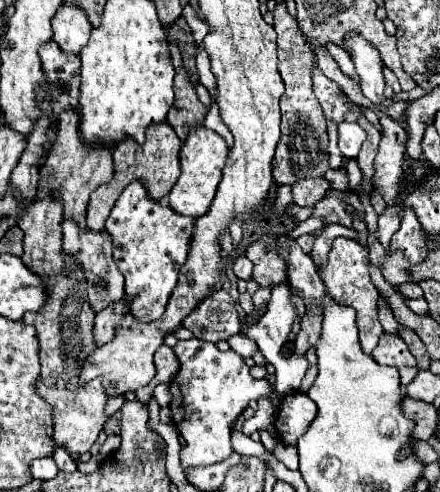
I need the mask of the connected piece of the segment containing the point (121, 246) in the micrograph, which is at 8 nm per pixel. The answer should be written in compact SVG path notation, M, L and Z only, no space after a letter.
M133 180L115 202L105 230L113 236L113 258L125 276L125 294L131 300L129 312L143 322L157 320L169 302L179 280L179 270L187 260L195 220L173 212L167 202L153 200L143 182Z

